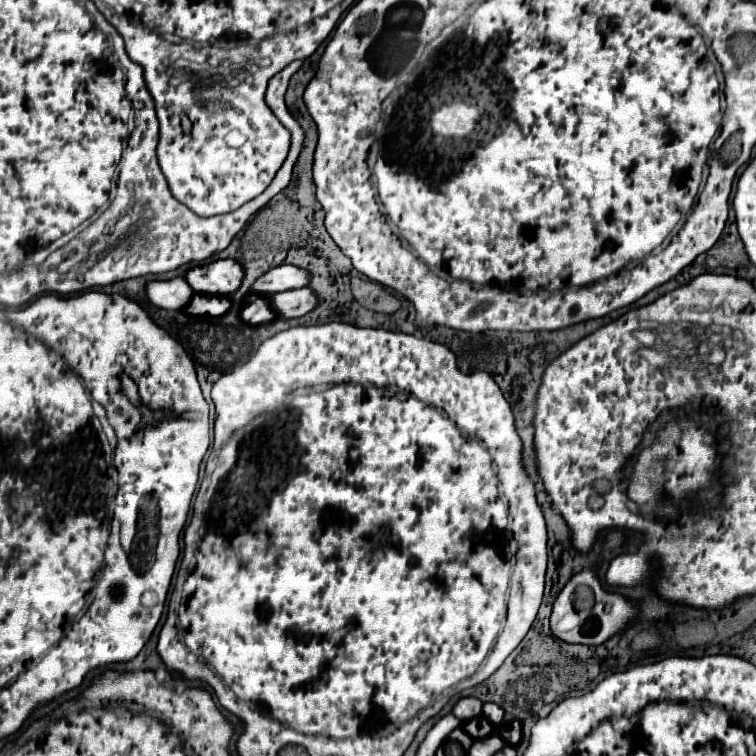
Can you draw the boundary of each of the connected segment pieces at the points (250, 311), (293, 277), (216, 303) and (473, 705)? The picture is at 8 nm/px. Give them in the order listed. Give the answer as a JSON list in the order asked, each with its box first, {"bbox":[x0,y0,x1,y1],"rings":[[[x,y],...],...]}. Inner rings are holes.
[{"bbox":[241,296,278,324],"rings":[[[256,296],[252,303],[247,305],[241,312],[242,319],[252,324],[272,322],[278,314],[274,312],[272,304],[264,296]]]},{"bbox":[252,264,312,294],"rings":[[[284,264],[284,266],[272,268],[264,276],[260,276],[256,280],[256,284],[252,286],[252,290],[260,292],[260,294],[276,294],[276,292],[284,292],[284,290],[304,288],[310,284],[310,278],[312,278],[312,274],[308,270]]]},{"bbox":[188,294,232,316],"rings":[[[196,294],[188,304],[188,314],[194,316],[224,316],[230,310],[232,302],[228,296],[204,296]]]},{"bbox":[452,698,482,722],"rings":[[[462,698],[462,700],[454,706],[452,714],[454,714],[460,722],[468,722],[468,720],[478,718],[478,716],[482,714],[482,702],[480,702],[478,698]]]}]

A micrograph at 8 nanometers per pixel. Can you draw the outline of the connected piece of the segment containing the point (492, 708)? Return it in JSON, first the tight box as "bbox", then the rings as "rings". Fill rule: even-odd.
{"bbox":[484,702,504,724],"rings":[[[488,702],[488,704],[484,704],[484,716],[486,716],[492,724],[500,724],[502,718],[504,718],[504,710],[502,710],[498,704]]]}

